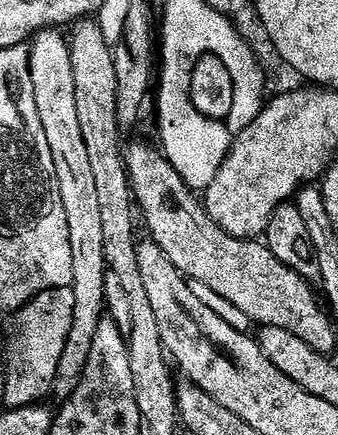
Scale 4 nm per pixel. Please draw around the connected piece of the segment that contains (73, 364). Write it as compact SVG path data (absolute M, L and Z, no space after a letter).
M60 29L43 30L31 42L29 71L35 88L35 102L39 104L39 118L47 132L47 144L55 156L57 188L67 208L69 231L73 252L73 284L75 312L71 332L67 335L66 354L59 359L55 372L52 397L64 400L72 396L83 380L87 360L91 356L91 344L95 344L95 332L99 332L101 319L106 317L104 276L107 269L103 252L103 223L99 213L99 195L95 189L95 175L91 159L87 156L87 143L83 140L83 128L79 126L79 108L75 102L75 76L71 64L69 42Z

